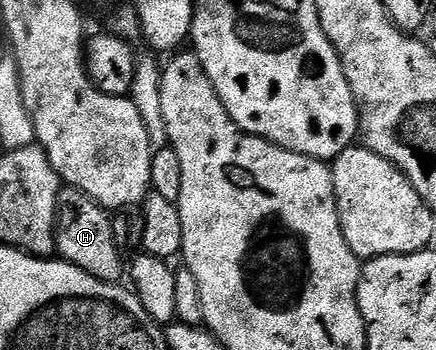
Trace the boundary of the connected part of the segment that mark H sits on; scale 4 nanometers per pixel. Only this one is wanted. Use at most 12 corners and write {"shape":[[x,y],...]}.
{"shape":[[59,194],[56,255],[108,284],[127,272],[112,215]]}

